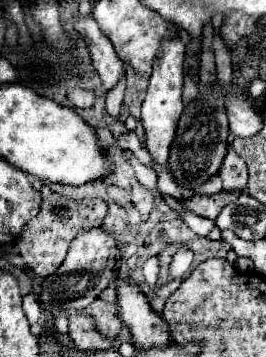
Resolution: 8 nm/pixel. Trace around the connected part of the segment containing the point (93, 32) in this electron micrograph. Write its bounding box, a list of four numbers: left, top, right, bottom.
[75,16,125,90]

